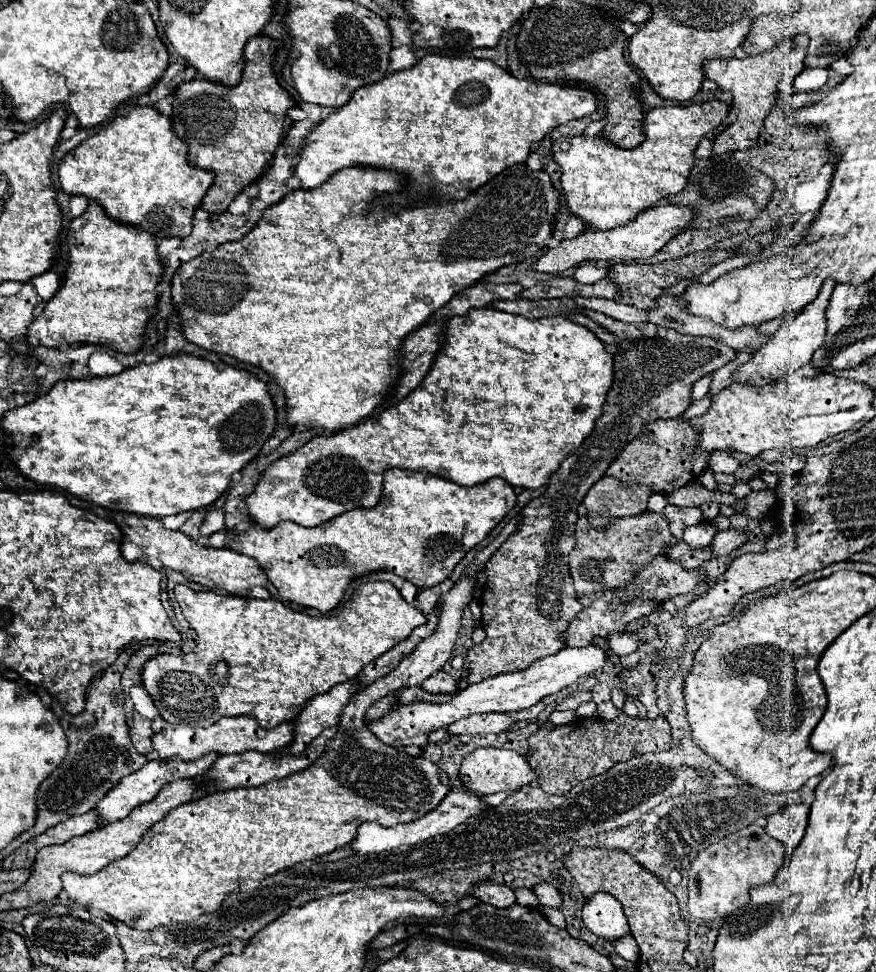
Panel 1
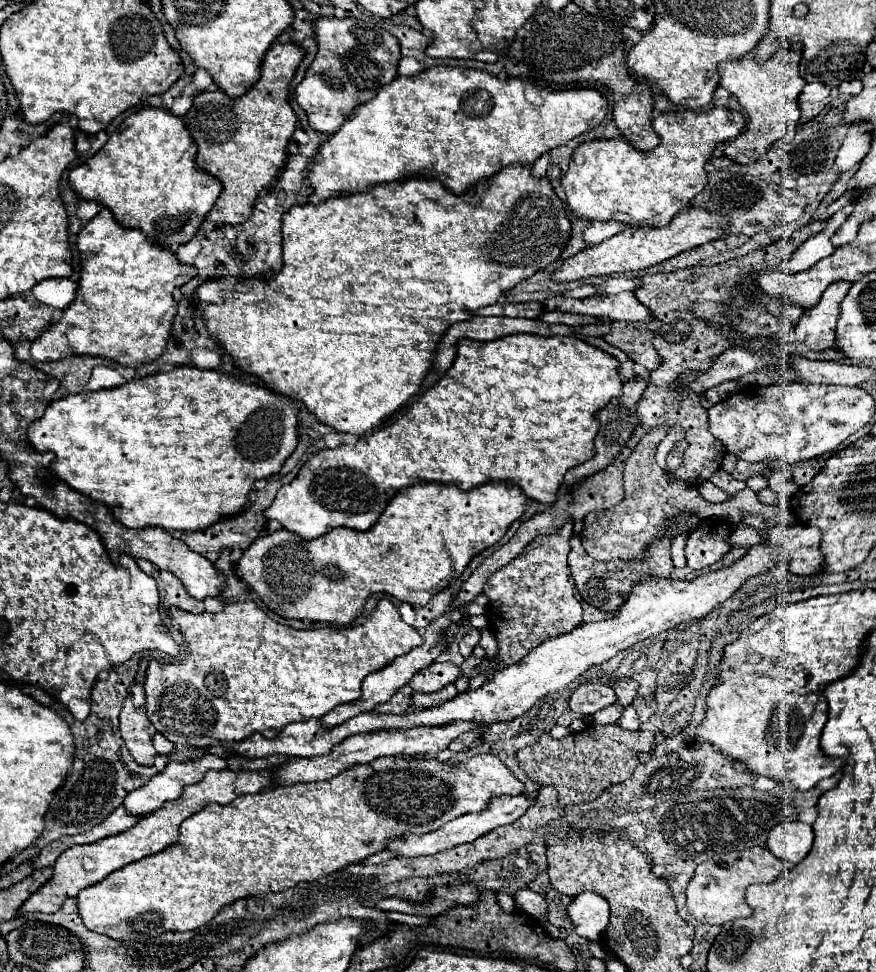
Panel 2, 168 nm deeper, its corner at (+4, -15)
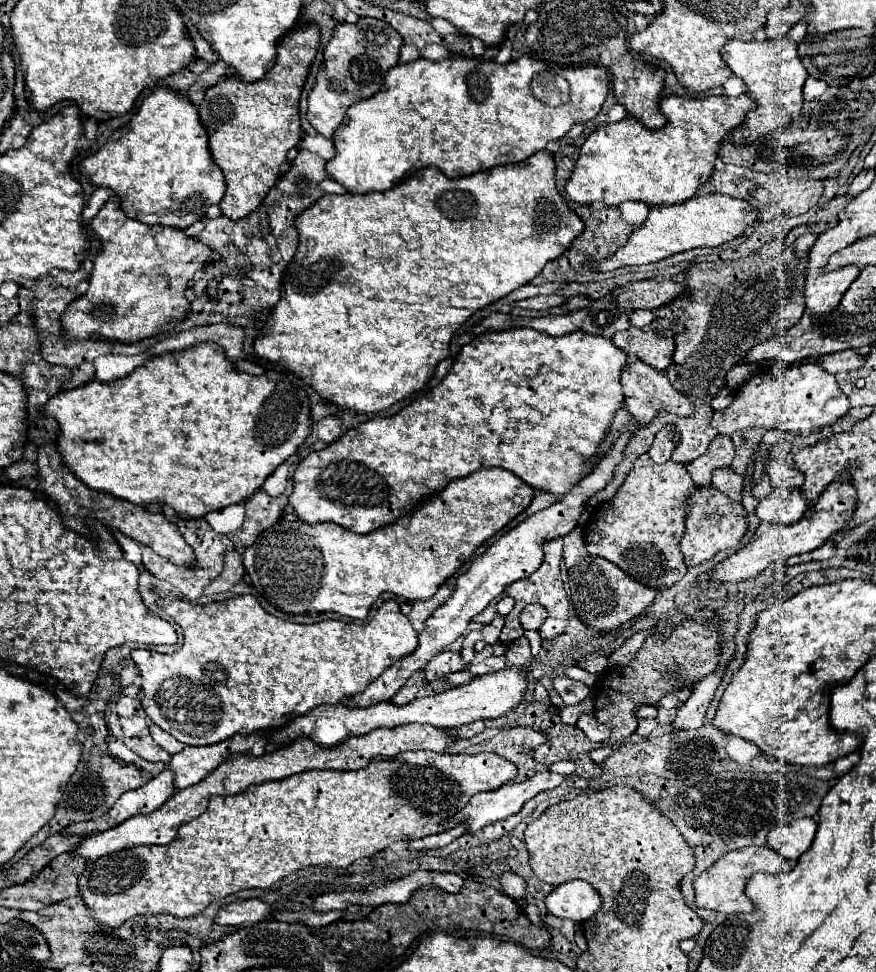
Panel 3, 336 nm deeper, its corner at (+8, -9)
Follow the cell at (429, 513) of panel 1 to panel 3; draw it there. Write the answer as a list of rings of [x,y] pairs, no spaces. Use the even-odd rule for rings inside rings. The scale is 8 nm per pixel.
[[[484,468],[466,478],[452,480],[444,490],[432,494],[418,508],[412,508],[396,522],[372,530],[368,534],[354,534],[338,524],[308,526],[296,522],[276,522],[266,528],[252,546],[242,552],[242,562],[252,586],[278,610],[286,614],[308,612],[336,612],[354,620],[364,620],[370,606],[382,592],[392,592],[406,600],[428,600],[464,562],[468,562],[476,548],[502,530],[514,516],[518,516],[532,500],[534,488],[504,468]]]

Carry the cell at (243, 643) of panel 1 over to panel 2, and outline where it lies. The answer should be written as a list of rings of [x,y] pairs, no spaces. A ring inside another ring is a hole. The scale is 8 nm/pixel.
[[[382,598],[376,612],[360,626],[296,630],[274,622],[250,600],[226,604],[224,610],[216,614],[190,614],[174,606],[172,618],[180,624],[190,656],[178,666],[164,664],[160,666],[162,670],[158,670],[156,660],[148,662],[144,678],[146,714],[164,738],[176,746],[188,748],[206,748],[216,742],[240,742],[254,732],[260,732],[264,738],[274,738],[292,722],[322,718],[334,706],[358,700],[362,696],[362,680],[368,674],[382,670],[394,658],[408,654],[424,642],[422,636],[400,618],[398,608],[388,598]]]

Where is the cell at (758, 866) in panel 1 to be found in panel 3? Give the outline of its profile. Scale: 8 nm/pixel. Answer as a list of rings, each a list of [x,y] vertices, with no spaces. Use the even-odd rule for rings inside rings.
[[[746,846],[742,850],[732,850],[722,854],[712,866],[708,866],[702,874],[694,878],[694,892],[696,892],[696,906],[722,912],[722,914],[740,914],[740,912],[752,912],[754,906],[744,894],[744,884],[746,880],[756,874],[756,872],[766,872],[766,874],[778,874],[778,872],[788,872],[790,864],[776,854],[770,846]]]

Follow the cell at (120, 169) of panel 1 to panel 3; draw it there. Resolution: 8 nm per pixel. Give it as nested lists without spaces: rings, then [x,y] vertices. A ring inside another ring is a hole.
[[[158,88],[148,94],[126,128],[112,134],[96,154],[82,160],[80,174],[88,176],[94,186],[112,190],[120,198],[120,208],[128,218],[144,224],[170,226],[174,230],[186,230],[196,220],[204,218],[206,208],[218,204],[226,192],[222,170],[210,158],[208,134],[200,124],[198,108],[190,104],[186,96],[180,98],[168,88]]]

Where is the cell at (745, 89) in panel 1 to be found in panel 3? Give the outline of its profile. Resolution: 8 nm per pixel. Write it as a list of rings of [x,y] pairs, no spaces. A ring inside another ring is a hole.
[[[784,36],[778,40],[728,40],[720,50],[722,60],[746,86],[748,94],[756,102],[756,110],[748,114],[748,120],[730,132],[730,144],[744,146],[766,136],[772,130],[786,128],[792,122],[792,116],[802,108],[802,86],[808,78],[800,58],[798,58],[798,40]]]

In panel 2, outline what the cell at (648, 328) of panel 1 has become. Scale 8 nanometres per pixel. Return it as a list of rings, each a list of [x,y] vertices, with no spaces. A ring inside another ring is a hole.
[[[658,320],[650,322],[614,322],[612,332],[604,336],[604,340],[622,352],[626,352],[636,364],[644,366],[646,370],[656,370],[662,362],[660,354],[652,346],[652,338],[660,328]]]

